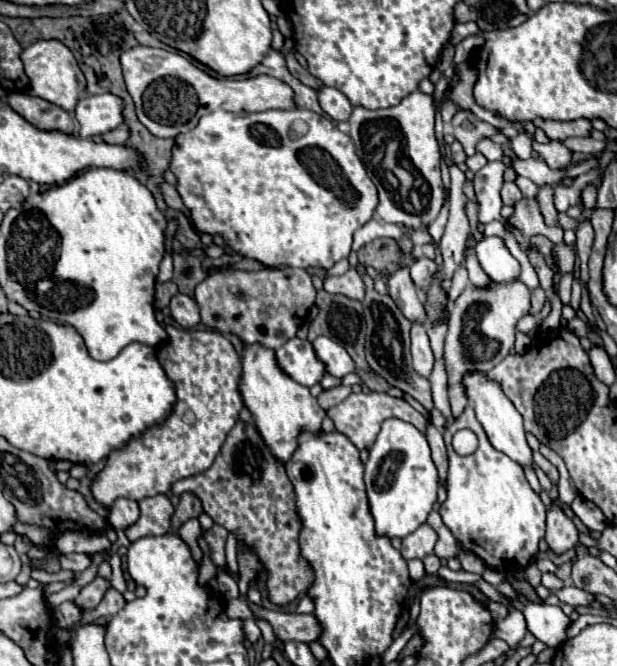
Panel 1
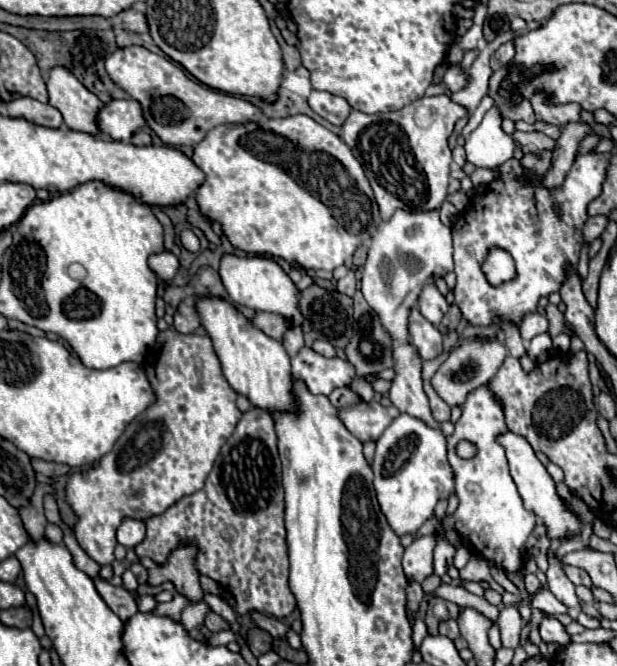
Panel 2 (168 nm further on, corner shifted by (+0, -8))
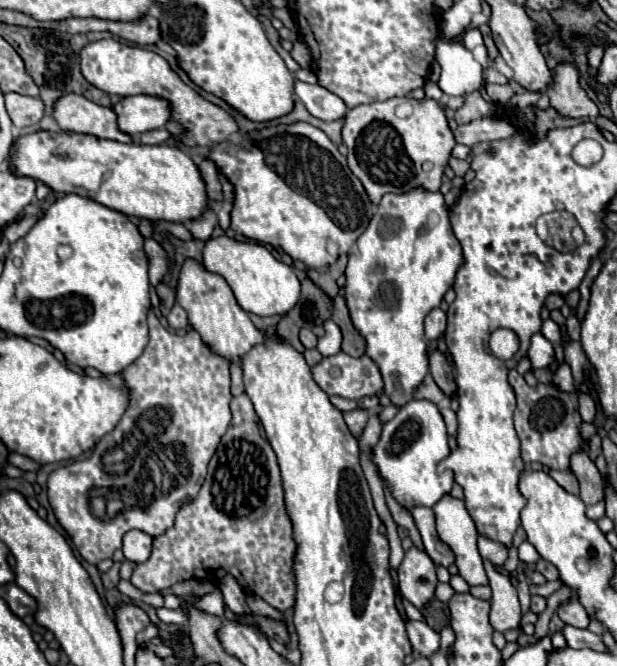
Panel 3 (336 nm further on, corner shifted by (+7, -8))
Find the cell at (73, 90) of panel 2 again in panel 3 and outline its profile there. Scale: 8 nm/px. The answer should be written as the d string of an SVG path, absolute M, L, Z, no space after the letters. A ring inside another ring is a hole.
M66 93L52 107L52 117L62 131L88 133L100 139L114 139L120 143L130 143L132 137L122 133L116 125L116 113L110 107L96 105L84 95Z

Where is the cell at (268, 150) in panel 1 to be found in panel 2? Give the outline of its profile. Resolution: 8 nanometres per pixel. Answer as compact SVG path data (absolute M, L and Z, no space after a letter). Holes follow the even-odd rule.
M307 115L269 119L263 129L255 123L237 125L235 129L219 125L195 145L193 163L205 173L205 183L197 189L201 213L219 221L229 243L249 255L281 257L303 269L333 271L355 253L359 243L373 235L377 221L381 223L373 189L351 149Z

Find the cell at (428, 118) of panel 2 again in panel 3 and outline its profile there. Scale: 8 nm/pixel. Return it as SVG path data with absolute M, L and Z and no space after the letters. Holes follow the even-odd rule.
M394 97L384 103L348 109L342 127L342 141L348 147L348 167L362 181L374 205L378 205L386 193L408 193L412 189L438 191L444 167L456 145L440 103L434 99L410 97ZM400 103L410 103L414 109L412 115L396 117L396 107ZM420 107L424 113L420 113Z

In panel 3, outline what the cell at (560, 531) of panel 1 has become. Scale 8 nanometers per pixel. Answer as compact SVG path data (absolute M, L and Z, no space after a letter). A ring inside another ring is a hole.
M564 601L558 605L558 617L572 625L572 627L588 627L588 613L584 613L584 607L580 605L580 601Z

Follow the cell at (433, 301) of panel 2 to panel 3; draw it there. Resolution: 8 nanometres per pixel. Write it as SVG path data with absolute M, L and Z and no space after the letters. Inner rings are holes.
M436 307L436 309L432 309L432 311L426 315L426 319L424 319L426 339L428 339L428 341L438 341L444 329L446 329L446 313L444 313L440 307Z

